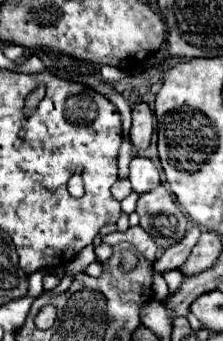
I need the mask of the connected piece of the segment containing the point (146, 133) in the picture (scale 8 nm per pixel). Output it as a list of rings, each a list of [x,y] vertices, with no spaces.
[[[139,103],[133,109],[133,127],[129,131],[131,143],[137,149],[147,149],[151,143],[151,135],[153,135],[153,111],[149,109],[147,103]]]

